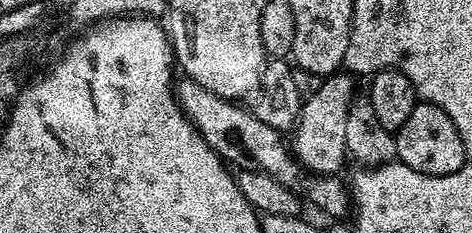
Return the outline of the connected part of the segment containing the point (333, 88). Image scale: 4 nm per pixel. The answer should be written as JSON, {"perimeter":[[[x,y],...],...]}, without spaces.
{"perimeter":[[[340,70],[325,77],[320,89],[303,101],[302,112],[292,132],[292,150],[298,162],[311,173],[338,174],[348,163],[345,146],[348,110],[356,98],[352,80],[349,73]]]}

